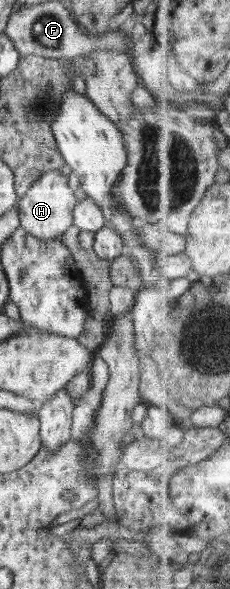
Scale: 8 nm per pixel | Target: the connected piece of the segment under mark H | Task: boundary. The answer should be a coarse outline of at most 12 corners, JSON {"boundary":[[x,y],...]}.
{"boundary":[[59,169],[17,201],[20,227],[43,241],[72,225],[77,197]]}

